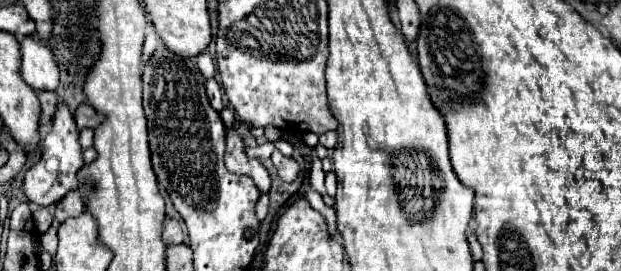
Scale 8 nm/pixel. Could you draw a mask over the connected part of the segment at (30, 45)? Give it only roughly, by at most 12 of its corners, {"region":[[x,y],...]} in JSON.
{"region":[[21,39],[21,75],[35,89],[55,91],[59,67],[39,39]]}

